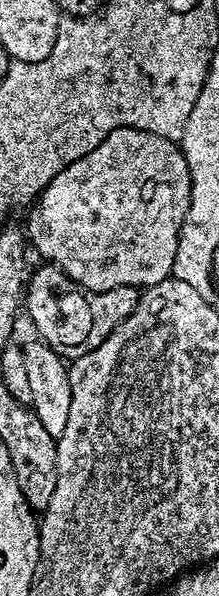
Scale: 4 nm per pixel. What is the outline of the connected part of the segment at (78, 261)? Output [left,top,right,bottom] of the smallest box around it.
[26,128,186,292]

